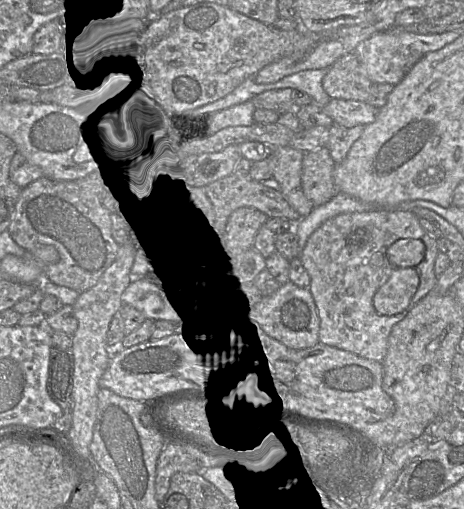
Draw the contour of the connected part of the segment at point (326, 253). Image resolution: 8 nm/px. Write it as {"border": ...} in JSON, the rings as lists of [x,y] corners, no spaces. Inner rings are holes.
{"border":[[[373,208],[364,212],[342,213],[325,221],[309,236],[298,256],[310,277],[308,289],[320,320],[319,343],[382,362],[393,326],[436,287],[438,277],[434,266],[438,253],[437,240],[422,229],[419,218],[406,208]],[[400,239],[419,239],[425,245],[425,257],[416,267],[397,268],[388,261],[387,249]]]}

